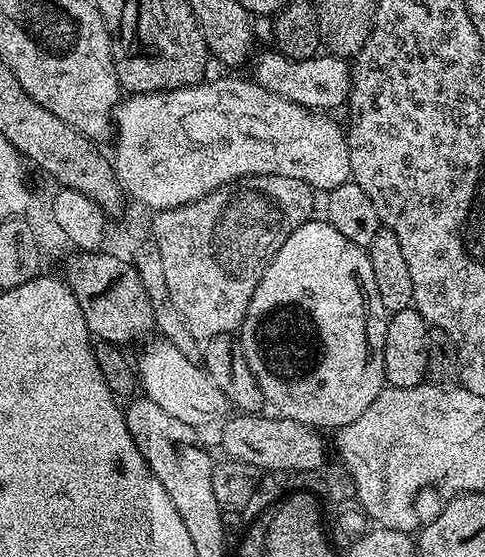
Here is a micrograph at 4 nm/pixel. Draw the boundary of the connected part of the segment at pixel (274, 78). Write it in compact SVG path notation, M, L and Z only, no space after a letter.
M278 52L257 58L254 59L255 83L285 100L293 100L293 104L301 104L307 110L335 112L331 110L342 107L351 96L351 67L346 58L337 58L326 52L305 60L293 60Z

